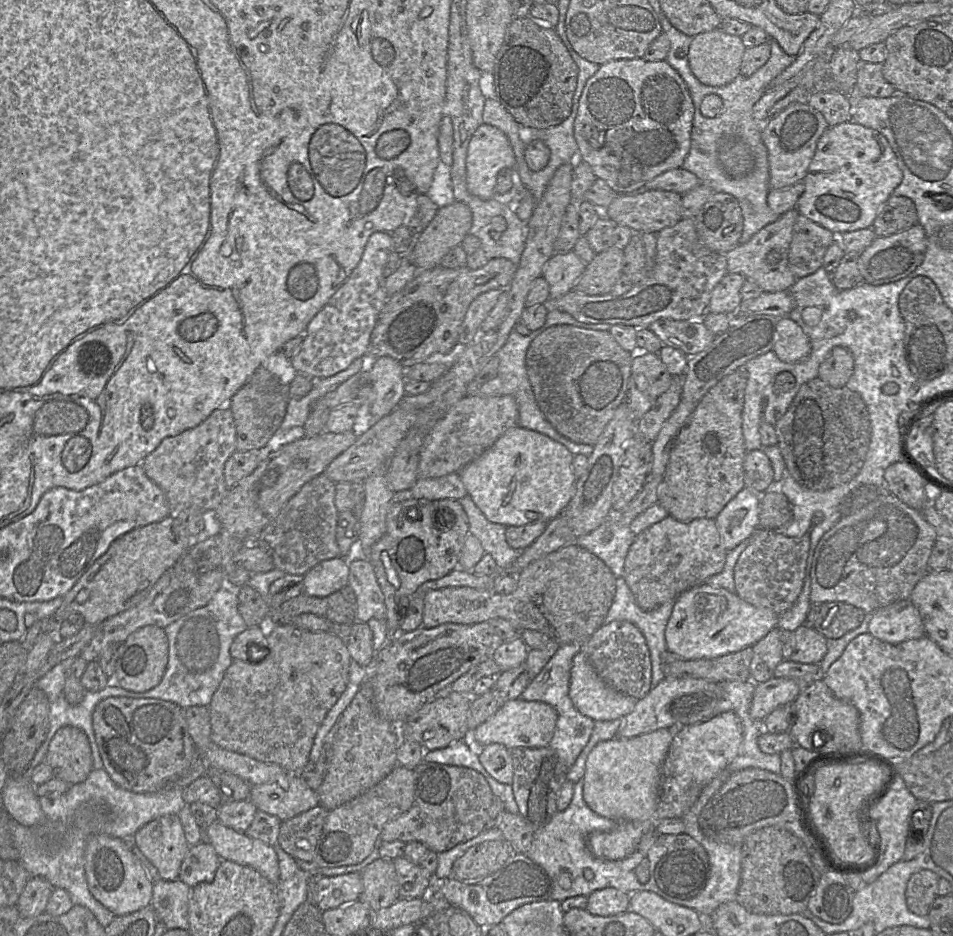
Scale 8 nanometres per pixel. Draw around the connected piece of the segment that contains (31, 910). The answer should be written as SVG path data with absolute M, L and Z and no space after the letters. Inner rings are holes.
M30 878L15 905L20 916L30 918L45 913L47 902L53 891L54 887L45 879Z

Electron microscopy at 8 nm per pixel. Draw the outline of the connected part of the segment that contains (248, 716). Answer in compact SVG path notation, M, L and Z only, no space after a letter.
M293 624L268 625L268 657L260 664L234 660L208 706L212 742L221 748L275 763L287 773L310 767L310 752L316 733L349 681L351 655L346 639L331 633L311 632Z

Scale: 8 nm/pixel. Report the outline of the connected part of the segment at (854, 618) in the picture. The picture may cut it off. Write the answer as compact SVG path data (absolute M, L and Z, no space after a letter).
M845 602L816 603L811 604L805 625L827 640L834 640L857 628L865 613L864 610Z

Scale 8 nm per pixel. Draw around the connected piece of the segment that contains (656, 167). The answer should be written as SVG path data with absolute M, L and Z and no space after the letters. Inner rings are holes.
M641 58L605 63L601 65L599 70L587 81L579 99L579 106L574 123L574 136L578 145L578 159L588 163L597 179L605 181L615 195L639 193L636 191L642 188L648 181L668 170L682 167L684 159L690 149L693 117L694 106L688 87L678 72L672 68L666 60L651 62ZM596 136L598 136L599 143L603 147L601 149L596 148L594 145Z

